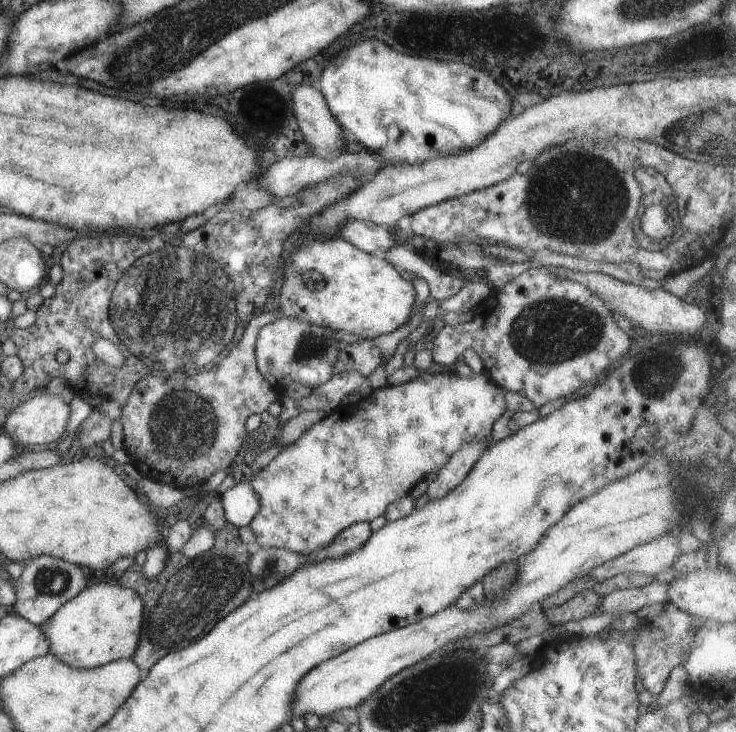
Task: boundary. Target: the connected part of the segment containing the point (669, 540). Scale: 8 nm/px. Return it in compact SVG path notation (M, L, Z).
M670 534L659 536L651 542L635 546L615 558L591 568L591 572L587 572L587 577L596 583L621 573L639 573L653 577L657 572L671 568L671 564L681 553L677 540L678 538Z

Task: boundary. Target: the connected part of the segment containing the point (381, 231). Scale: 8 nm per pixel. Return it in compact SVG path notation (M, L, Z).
M349 220L337 230L337 236L363 252L381 255L395 244L395 240L391 236L391 229L388 226L376 225L372 222Z

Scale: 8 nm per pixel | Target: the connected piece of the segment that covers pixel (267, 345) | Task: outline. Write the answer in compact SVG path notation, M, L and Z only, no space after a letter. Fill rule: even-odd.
M279 316L259 329L254 346L257 370L275 388L283 389L287 384L307 386L309 389L319 386L334 375L333 364L343 346L335 333L324 326Z

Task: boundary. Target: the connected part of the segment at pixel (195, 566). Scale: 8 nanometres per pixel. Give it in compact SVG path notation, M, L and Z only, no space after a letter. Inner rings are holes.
M226 522L221 530L213 533L213 545L209 550L193 557L185 557L179 552L167 553L165 566L155 578L143 578L141 571L132 573L127 570L115 578L119 586L135 589L143 600L139 642L129 658L139 668L142 677L161 656L195 642L195 638L205 634L228 612L250 597L251 574L247 570L247 558L251 547L243 543L238 534L238 527ZM197 614L201 624L199 632Z

